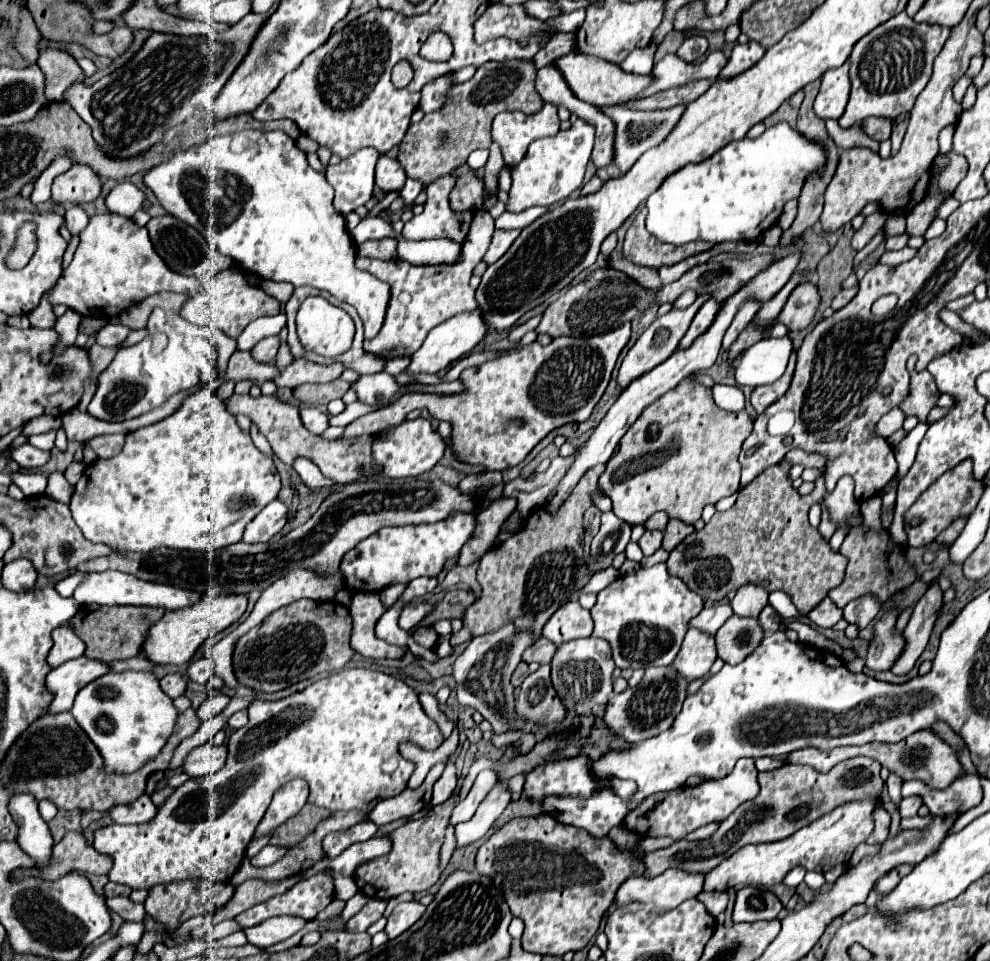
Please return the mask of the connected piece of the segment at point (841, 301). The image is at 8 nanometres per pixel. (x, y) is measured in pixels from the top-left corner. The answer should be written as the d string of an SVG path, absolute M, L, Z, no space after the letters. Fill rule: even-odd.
M854 285L852 289L842 289L842 291L832 299L832 305L830 305L830 307L832 307L834 311L842 309L844 305L848 305L848 303L854 299L854 295L856 295L856 293L858 293L858 285Z

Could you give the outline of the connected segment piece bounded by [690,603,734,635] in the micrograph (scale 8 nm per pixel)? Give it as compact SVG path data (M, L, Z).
M718 603L710 609L702 609L692 621L690 621L690 627L696 627L704 633L710 633L714 635L724 623L726 619L730 619L734 613L732 613L732 607L728 603Z

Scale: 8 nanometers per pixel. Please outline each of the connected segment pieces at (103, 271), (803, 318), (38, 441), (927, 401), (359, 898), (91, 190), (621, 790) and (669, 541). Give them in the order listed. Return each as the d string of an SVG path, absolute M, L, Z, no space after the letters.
M100 213L90 217L88 227L80 233L80 245L72 263L48 293L48 301L66 305L84 317L110 319L160 291L192 295L200 291L200 281L170 271L154 251L146 227L138 227L132 219L116 213Z
M810 281L800 283L788 297L784 309L778 315L780 323L786 323L790 331L800 331L806 329L808 323L814 317L814 311L820 303L820 295L816 291L816 285Z
M56 429L52 431L46 431L46 433L40 433L40 435L32 435L28 439L30 445L38 447L38 449L44 449L44 451L50 451L54 447L54 439L56 439Z
M928 371L912 373L910 389L912 389L912 393L908 393L908 397L902 401L900 409L906 417L914 415L914 417L918 417L918 421L926 421L928 411L936 405L938 397L940 397L936 383L932 381Z
M356 893L352 899L348 899L348 903L346 903L346 907L344 907L344 911L342 911L342 919L344 921L348 921L350 917L354 917L364 905L366 905L366 901L368 901L368 897L364 897L364 893Z
M88 167L88 179L82 177L66 177L66 173L62 177L58 177L52 185L52 201L56 203L88 203L94 201L100 195L102 189L102 181L100 177Z
M616 779L616 781L612 781L612 785L614 785L614 791L616 791L620 797L624 797L624 799L628 799L628 797L636 791L636 785L634 785L632 781Z
M670 519L666 529L664 529L664 541L662 541L662 549L672 551L684 537L688 537L694 531L692 525L684 525L678 519Z

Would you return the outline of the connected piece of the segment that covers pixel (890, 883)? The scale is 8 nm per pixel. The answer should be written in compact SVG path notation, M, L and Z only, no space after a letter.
M902 865L902 867L890 871L890 873L888 873L886 877L882 877L880 883L876 885L876 893L884 897L884 893L890 893L890 891L900 883L900 879L902 879L904 875L908 875L908 873L910 873L910 867L908 867L908 865Z

